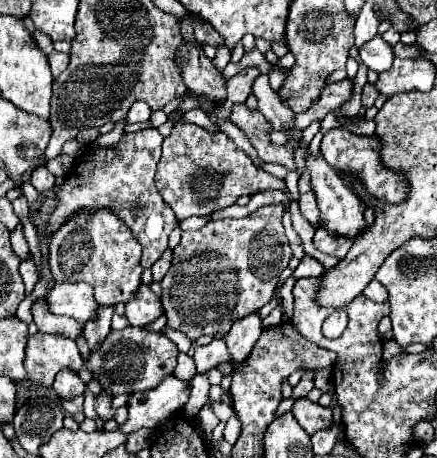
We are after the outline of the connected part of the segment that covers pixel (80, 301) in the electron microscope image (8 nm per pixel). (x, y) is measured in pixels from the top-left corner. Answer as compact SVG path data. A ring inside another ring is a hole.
M77 282L77 284L55 284L55 288L47 294L49 310L59 316L75 318L81 326L95 320L97 302L93 298L91 284Z

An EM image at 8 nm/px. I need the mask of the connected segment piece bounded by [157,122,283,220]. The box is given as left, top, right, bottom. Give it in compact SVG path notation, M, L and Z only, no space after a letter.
M179 122L163 140L163 156L157 166L157 190L171 206L177 220L189 216L207 218L217 210L233 206L239 196L253 194L259 188L283 188L283 182L257 168L223 132L209 132L191 122Z

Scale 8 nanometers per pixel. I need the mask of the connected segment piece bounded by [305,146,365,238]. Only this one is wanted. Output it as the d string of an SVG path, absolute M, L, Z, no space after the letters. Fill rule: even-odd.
M309 146L305 148L305 168L311 176L311 184L313 184L313 192L317 196L317 204L321 210L321 226L327 228L333 234L339 236L347 236L347 238L357 238L363 230L365 230L365 220L363 220L363 212L365 206L363 202L355 196L355 192L345 184L345 180L339 176L339 172L335 172L335 168L331 168L321 154L311 154Z

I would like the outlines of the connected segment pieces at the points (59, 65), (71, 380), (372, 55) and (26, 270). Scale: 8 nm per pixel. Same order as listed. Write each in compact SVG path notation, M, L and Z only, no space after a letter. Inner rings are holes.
M51 52L49 54L49 64L51 64L51 72L53 76L57 78L67 66L69 66L69 54L63 54L63 52Z
M63 368L63 370L55 376L53 388L55 388L55 392L57 392L61 398L71 400L71 398L81 396L81 394L85 392L85 382L79 378L79 374L77 374L75 370Z
M375 36L373 40L365 42L365 44L359 48L359 60L361 60L369 70L383 72L383 70L391 68L393 50L391 50L391 46L389 46L381 36Z
M29 258L29 260L21 262L21 268L19 268L19 272L21 272L21 276L23 276L23 282L25 282L25 294L29 296L29 294L33 292L35 284L37 284L37 280L39 280L39 274L37 274L37 268L35 268L35 262L33 262L33 258Z

